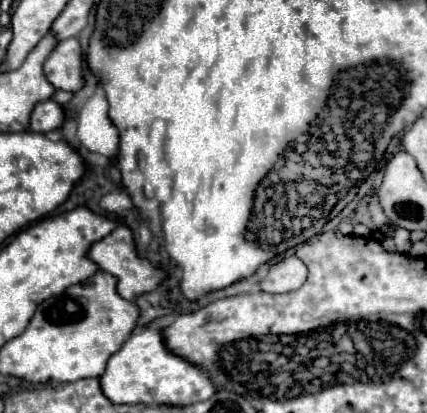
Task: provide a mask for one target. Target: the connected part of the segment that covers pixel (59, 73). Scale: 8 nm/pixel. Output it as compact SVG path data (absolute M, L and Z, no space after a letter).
M75 37L63 39L57 43L49 59L45 61L45 75L55 89L79 91L83 81L83 51Z

